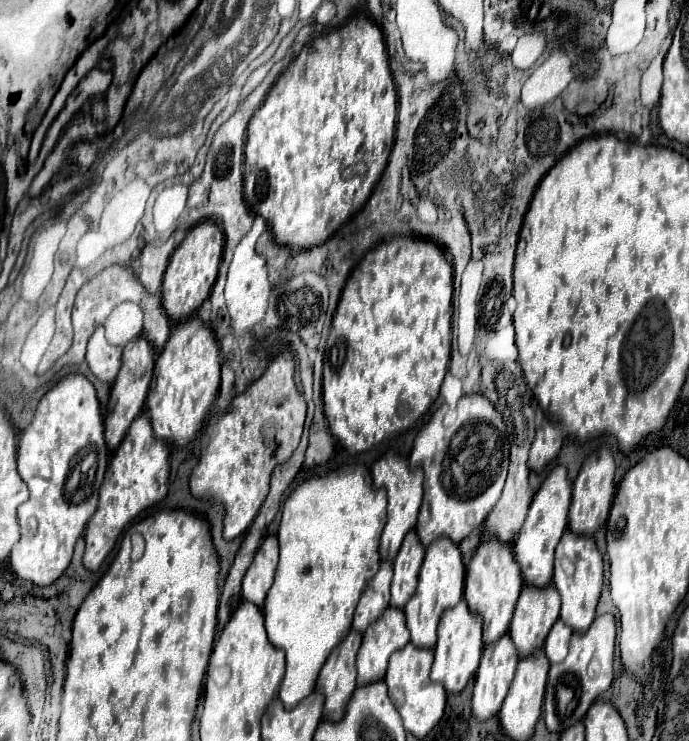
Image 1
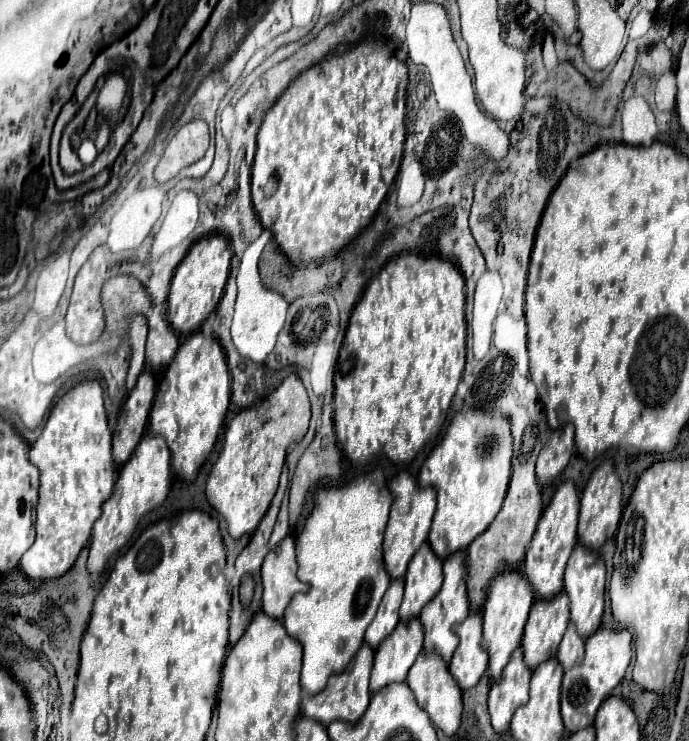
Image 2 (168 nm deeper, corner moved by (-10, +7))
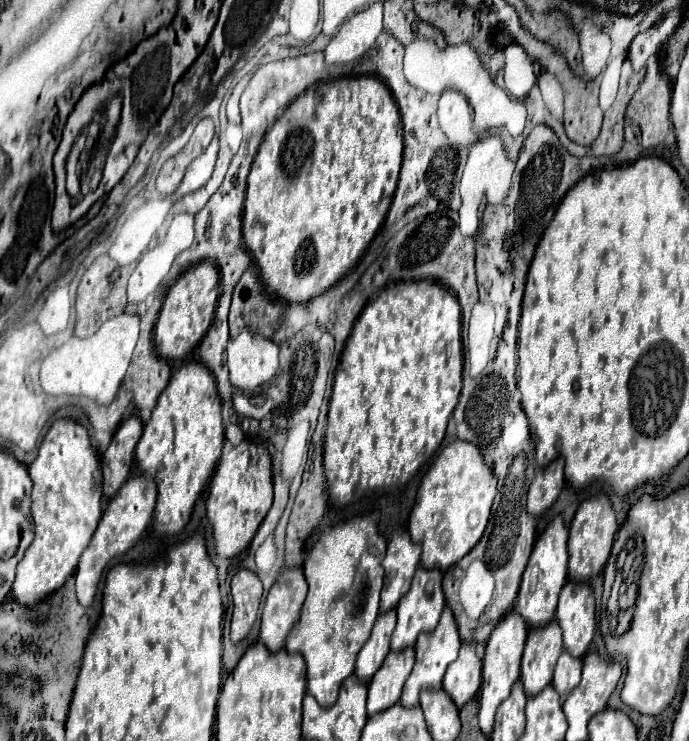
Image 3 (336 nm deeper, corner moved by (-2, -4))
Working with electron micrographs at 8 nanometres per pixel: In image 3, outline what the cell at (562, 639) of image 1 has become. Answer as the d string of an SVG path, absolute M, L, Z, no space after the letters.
M562 651L552 679L552 685L556 687L560 697L564 697L566 691L572 691L572 687L580 683L580 671L582 671L582 659L576 659L568 651Z

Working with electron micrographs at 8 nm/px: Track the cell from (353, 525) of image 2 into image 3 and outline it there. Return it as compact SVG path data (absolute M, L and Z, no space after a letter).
M372 511L348 521L328 525L320 531L312 549L306 551L302 569L308 581L308 597L300 609L296 625L286 639L288 653L300 653L308 667L306 693L320 705L328 707L336 701L340 683L354 673L354 661L360 647L366 643L372 623L376 621L380 589L382 589L382 559L386 539L378 533L380 513Z

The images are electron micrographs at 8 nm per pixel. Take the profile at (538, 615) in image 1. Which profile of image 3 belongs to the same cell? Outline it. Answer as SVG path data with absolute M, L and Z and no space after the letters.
M556 619L548 627L532 627L528 631L520 673L526 695L536 695L552 681L552 671L562 651L562 629Z

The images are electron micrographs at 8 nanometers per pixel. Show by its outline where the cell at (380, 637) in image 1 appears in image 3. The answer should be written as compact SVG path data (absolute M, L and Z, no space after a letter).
M414 647L390 651L368 685L368 715L380 713L400 699L402 685L414 667Z

